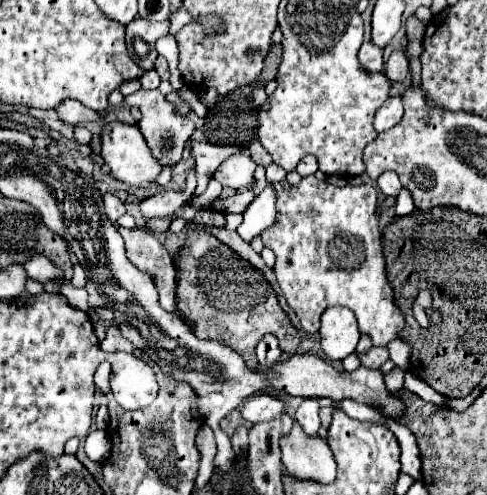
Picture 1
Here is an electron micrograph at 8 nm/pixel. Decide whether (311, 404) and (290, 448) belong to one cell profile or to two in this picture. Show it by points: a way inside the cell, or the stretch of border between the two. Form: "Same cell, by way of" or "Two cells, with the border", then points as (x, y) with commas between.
Two cells, with the border (296, 420), (301, 424), (301, 427), (305, 430), (305, 433), (311, 434), (312, 436), (318, 436)

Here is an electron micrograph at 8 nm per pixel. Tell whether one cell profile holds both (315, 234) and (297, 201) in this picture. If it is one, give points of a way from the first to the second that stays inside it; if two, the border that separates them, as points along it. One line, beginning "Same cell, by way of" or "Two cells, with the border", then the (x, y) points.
Same cell, by way of (293, 216)

